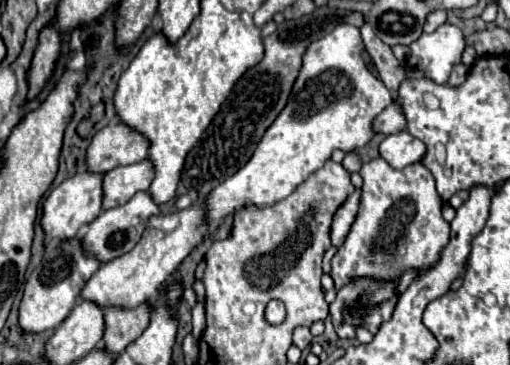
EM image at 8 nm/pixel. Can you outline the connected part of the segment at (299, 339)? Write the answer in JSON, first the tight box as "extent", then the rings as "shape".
{"extent":[294,327,312,349],"shape":[[[296,327],[294,331],[294,345],[298,349],[306,349],[312,341],[312,335],[310,335],[310,329],[308,327]]]}

